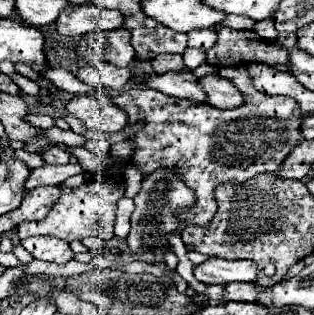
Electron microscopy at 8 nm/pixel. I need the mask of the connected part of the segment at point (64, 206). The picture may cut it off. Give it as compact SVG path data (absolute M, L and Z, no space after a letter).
M88 182L80 188L66 188L56 206L46 214L40 222L24 222L18 226L20 238L30 236L56 236L66 242L82 240L86 236L94 236L100 240L110 240L114 236L114 214L116 214L116 200L124 196L124 188L106 188L102 182Z

